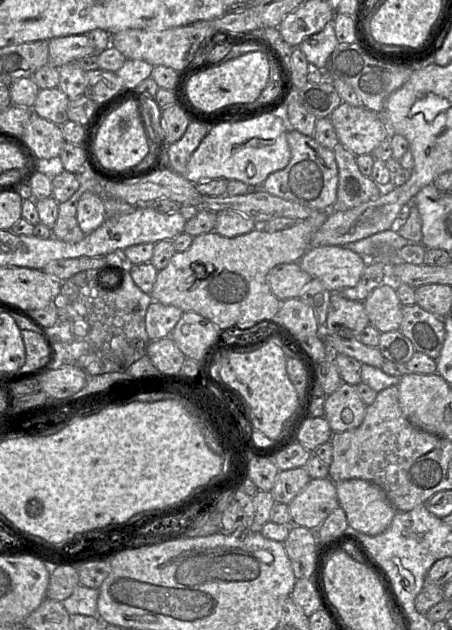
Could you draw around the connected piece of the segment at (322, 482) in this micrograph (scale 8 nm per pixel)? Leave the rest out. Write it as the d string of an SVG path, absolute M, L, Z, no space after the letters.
M329 477L310 479L288 506L293 525L316 530L339 507L336 483Z

